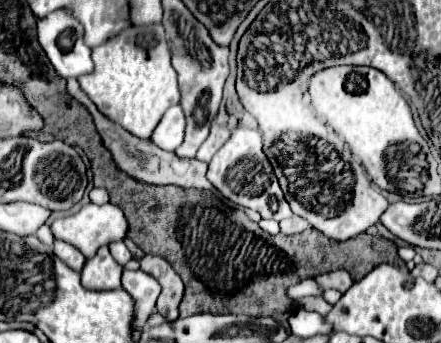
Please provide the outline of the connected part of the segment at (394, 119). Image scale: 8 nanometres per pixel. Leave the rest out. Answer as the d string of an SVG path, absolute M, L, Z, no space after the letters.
M331 66L319 70L309 80L309 96L313 108L327 124L349 144L351 154L361 158L369 178L383 190L395 192L385 174L385 148L399 142L425 142L413 122L411 108L393 82L379 70L367 66Z

